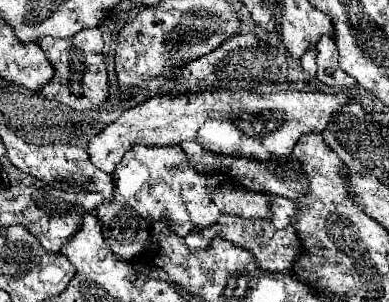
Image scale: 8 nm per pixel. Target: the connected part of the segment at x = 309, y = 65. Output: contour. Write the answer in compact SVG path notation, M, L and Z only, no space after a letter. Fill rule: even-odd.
M310 47L308 51L303 55L301 59L301 65L303 71L308 76L316 77L317 65L316 65L317 49L316 47Z

